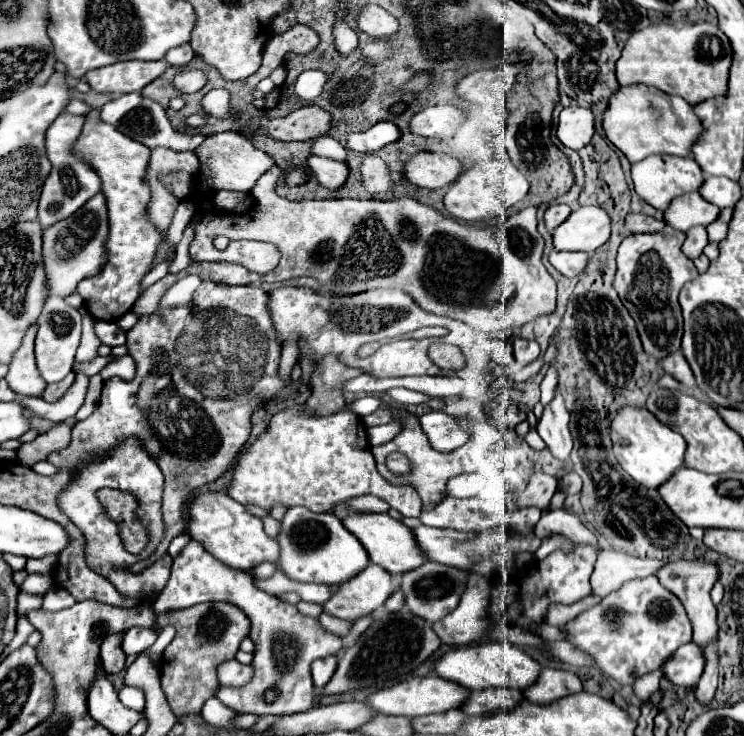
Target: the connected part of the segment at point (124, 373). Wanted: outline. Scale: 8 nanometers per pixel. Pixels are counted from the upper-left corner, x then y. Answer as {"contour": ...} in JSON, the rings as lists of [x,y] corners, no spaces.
{"contour":[[[116,356],[116,358],[112,358],[102,370],[100,370],[100,376],[104,378],[104,380],[108,380],[108,378],[112,378],[112,376],[120,376],[122,380],[130,380],[132,376],[134,376],[134,360],[132,360],[132,356]]]}

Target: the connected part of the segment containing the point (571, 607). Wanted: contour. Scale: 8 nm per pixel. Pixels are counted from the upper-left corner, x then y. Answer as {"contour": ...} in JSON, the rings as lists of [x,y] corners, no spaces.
{"contour":[[[550,604],[548,612],[546,612],[546,622],[550,626],[560,626],[560,622],[564,620],[572,620],[576,614],[580,612],[580,608],[574,604],[568,604],[568,606],[562,606],[562,604]]]}

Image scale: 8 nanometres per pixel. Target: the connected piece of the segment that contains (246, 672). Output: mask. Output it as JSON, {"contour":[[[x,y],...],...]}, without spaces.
{"contour":[[[228,660],[218,666],[218,680],[222,686],[242,686],[248,684],[254,676],[252,666],[244,666],[238,660]]]}

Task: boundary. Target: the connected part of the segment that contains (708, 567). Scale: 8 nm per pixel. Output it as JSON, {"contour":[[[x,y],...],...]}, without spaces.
{"contour":[[[680,560],[680,562],[668,562],[666,568],[660,568],[654,576],[666,590],[670,590],[670,592],[674,592],[674,596],[678,596],[678,600],[682,602],[682,606],[692,622],[692,642],[702,648],[702,654],[706,660],[704,674],[696,686],[696,698],[700,704],[708,704],[714,698],[716,678],[718,678],[718,646],[716,646],[718,624],[716,624],[716,608],[710,600],[710,590],[714,586],[714,582],[718,580],[718,568],[716,568],[716,564],[704,562],[704,560],[694,560],[694,562]]]}

